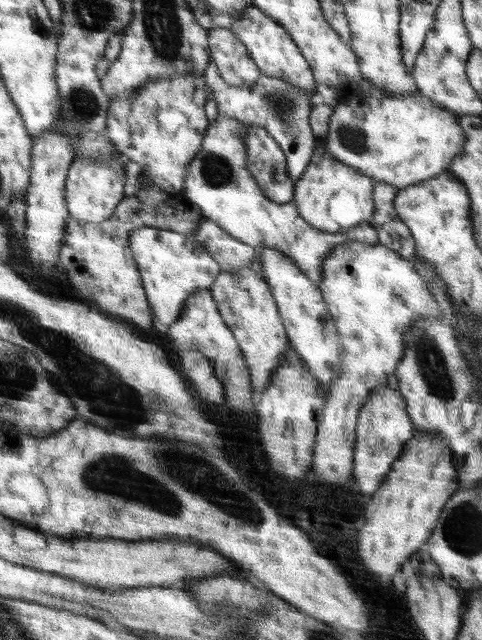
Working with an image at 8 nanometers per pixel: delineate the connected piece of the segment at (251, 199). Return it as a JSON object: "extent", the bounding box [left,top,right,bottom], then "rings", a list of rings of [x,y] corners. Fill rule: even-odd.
{"extent":[183,115,378,287],"rings":[[[217,115],[217,119],[206,131],[201,150],[187,167],[183,192],[191,204],[199,206],[207,219],[215,221],[219,227],[257,251],[267,247],[291,256],[293,262],[317,287],[323,278],[323,260],[331,249],[349,241],[378,244],[378,231],[370,222],[339,232],[326,232],[315,226],[311,227],[311,223],[299,215],[298,208],[293,203],[278,204],[267,199],[245,164],[248,149],[246,136],[249,129],[249,124],[234,117]]]}

